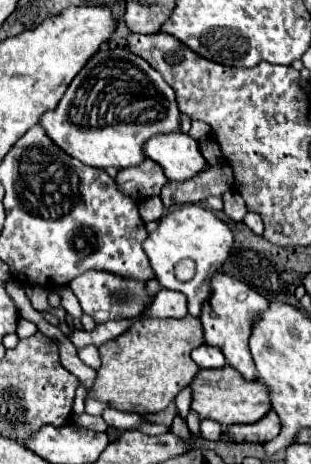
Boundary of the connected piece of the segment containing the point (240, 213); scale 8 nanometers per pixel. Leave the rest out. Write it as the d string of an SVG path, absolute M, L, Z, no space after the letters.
M227 190L227 192L223 194L223 202L225 202L223 212L225 212L229 218L233 218L233 220L237 220L237 222L241 222L241 220L245 218L247 208L245 208L245 204L243 204L243 200L239 198L237 192Z

